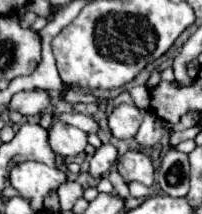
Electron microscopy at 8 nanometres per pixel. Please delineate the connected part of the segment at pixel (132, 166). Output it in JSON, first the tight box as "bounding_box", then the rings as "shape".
{"bounding_box":[117,152,153,186],"shape":[[[125,152],[117,160],[117,172],[123,176],[123,180],[129,182],[141,182],[145,186],[153,184],[153,164],[151,158],[141,152]]]}

